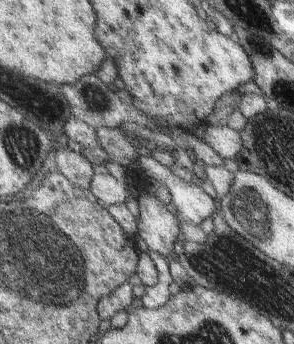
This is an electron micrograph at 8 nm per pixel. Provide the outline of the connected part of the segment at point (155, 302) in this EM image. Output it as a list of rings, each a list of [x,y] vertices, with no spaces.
[[[138,234],[135,236],[136,240],[140,240],[140,252],[149,256],[157,272],[157,280],[154,286],[142,286],[142,296],[140,297],[142,307],[156,309],[167,303],[170,296],[168,286],[171,283],[171,275],[168,272],[168,263],[158,253],[149,251]]]

